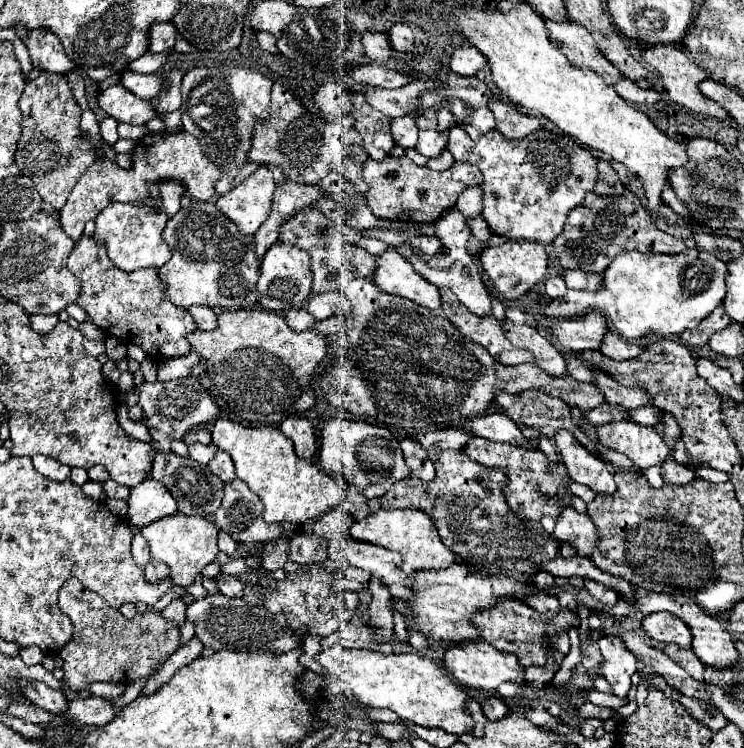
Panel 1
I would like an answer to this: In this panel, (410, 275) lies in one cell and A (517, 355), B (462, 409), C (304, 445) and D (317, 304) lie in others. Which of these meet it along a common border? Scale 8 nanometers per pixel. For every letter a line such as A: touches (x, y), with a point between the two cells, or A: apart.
A: touches (440, 299)
B: touches (401, 297)
C: apart
D: apart

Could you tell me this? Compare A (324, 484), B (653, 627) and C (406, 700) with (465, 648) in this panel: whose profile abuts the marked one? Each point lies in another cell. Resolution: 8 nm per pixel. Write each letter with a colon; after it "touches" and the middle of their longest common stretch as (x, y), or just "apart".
A: apart
B: apart
C: touches (451, 677)

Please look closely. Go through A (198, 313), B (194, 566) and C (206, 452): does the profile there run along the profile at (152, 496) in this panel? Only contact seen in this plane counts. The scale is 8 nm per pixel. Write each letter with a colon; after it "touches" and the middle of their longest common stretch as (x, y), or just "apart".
A: apart
B: touches (159, 519)
C: apart

